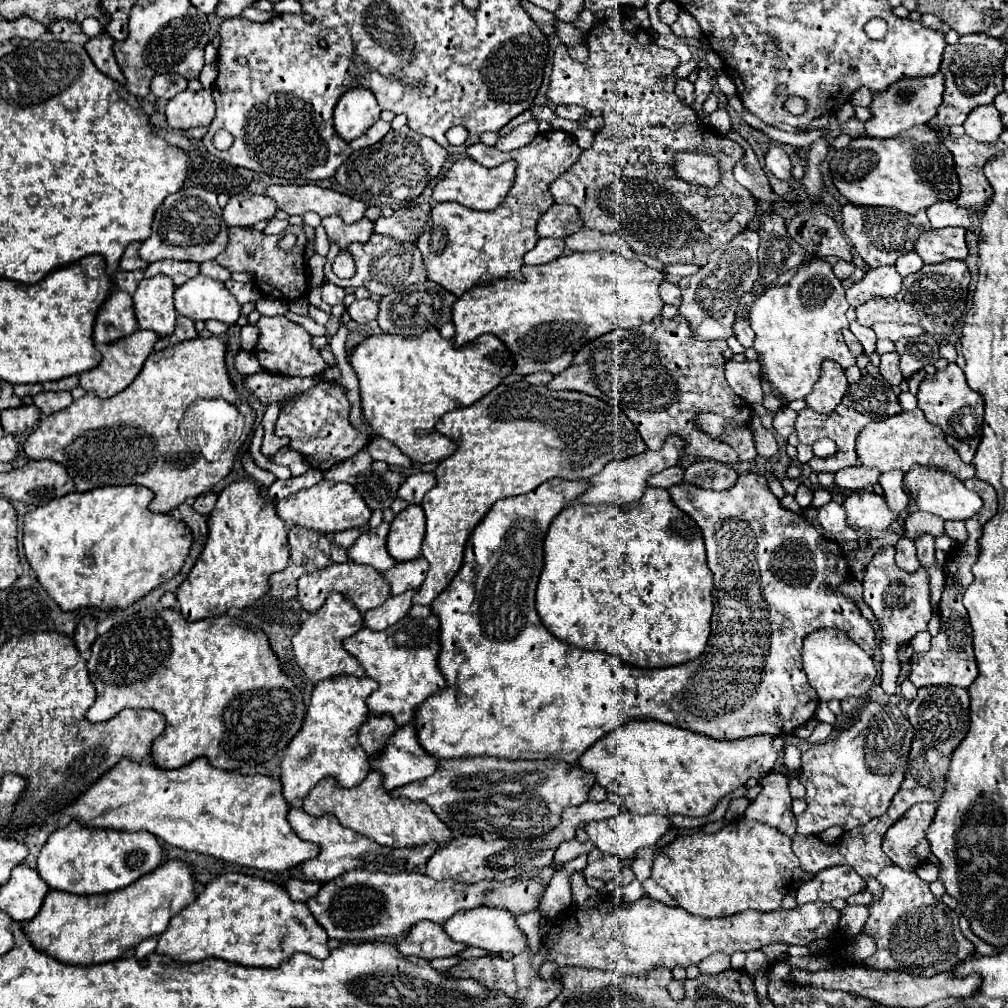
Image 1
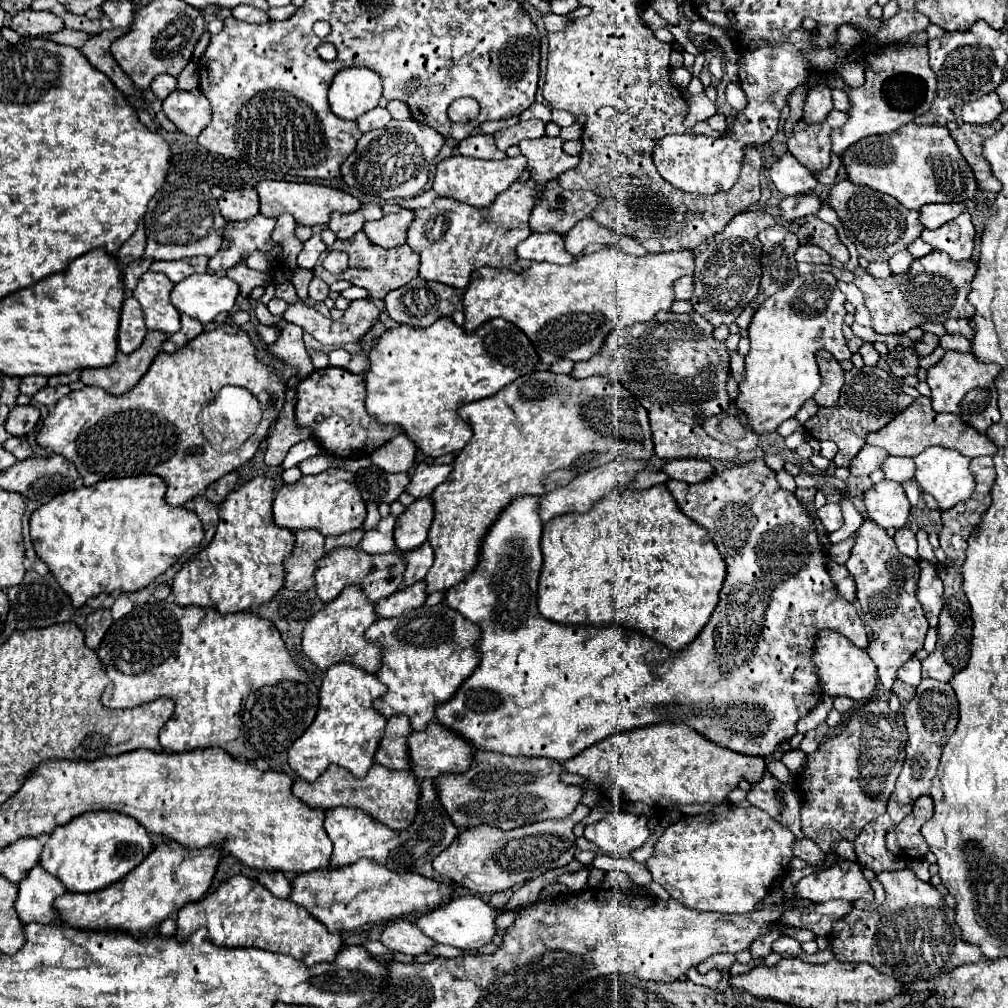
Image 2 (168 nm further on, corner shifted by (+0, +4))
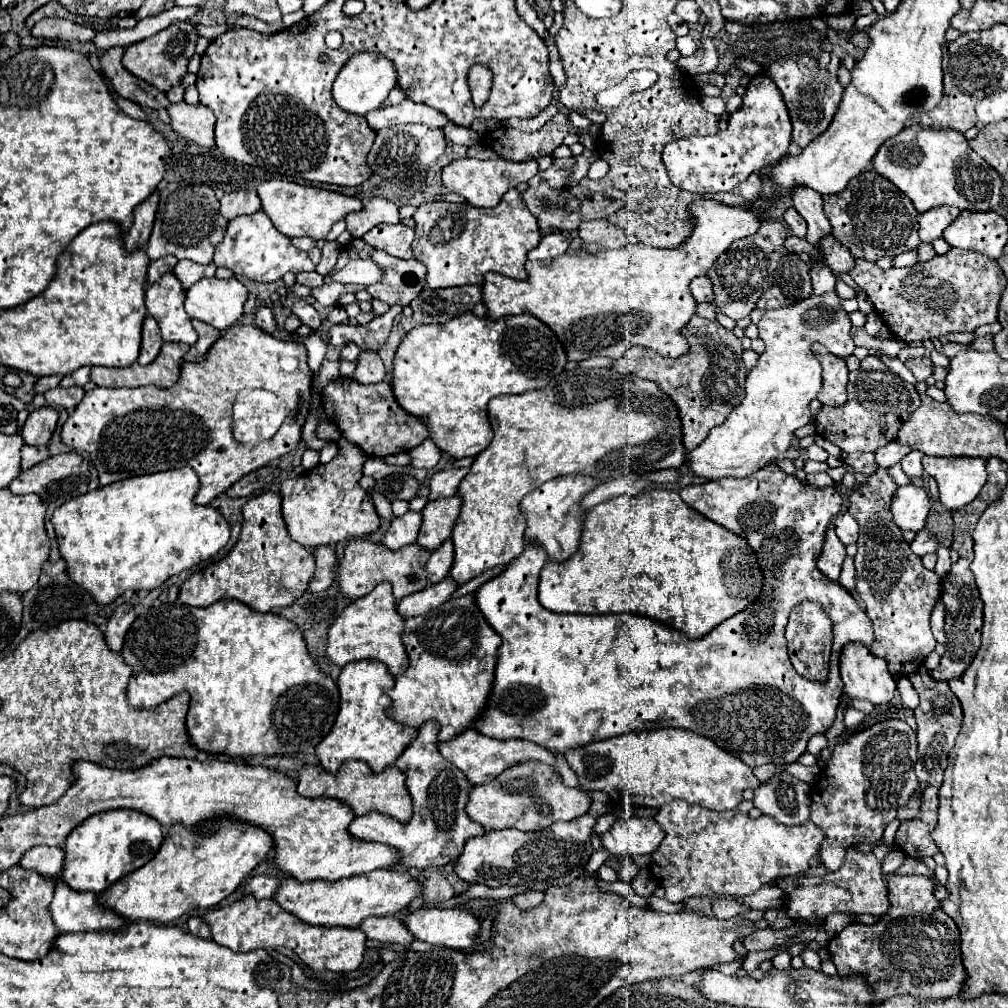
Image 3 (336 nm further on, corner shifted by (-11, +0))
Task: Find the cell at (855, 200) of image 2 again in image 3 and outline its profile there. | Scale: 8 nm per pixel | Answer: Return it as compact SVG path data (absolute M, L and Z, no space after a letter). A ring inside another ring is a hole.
M865 170L839 194L823 196L823 210L833 226L833 236L849 248L855 258L877 260L881 256L899 256L919 246L917 210L911 200L889 184L887 178L877 176L873 170Z

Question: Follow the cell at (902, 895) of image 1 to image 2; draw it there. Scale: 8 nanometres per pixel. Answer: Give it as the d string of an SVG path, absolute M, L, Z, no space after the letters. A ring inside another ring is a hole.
M908 868L880 872L876 878L886 890L886 902L872 912L852 910L848 916L836 920L830 946L838 960L868 962L878 972L894 976L904 984L930 980L956 966L982 960L980 948L962 938L954 920L954 910L946 904L936 886L916 878Z

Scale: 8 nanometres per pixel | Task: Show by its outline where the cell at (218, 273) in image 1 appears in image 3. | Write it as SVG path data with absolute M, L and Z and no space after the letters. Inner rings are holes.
M263 210L255 212L251 216L233 218L229 222L223 240L215 248L213 262L217 266L229 268L235 276L247 276L257 282L275 282L275 280L283 278L283 274L287 274L287 272L297 274L297 272L315 270L315 264L309 260L307 252L297 250L291 244L291 238L279 234Z

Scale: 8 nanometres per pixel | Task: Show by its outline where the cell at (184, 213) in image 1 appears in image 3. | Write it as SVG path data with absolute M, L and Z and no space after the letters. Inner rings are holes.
M171 182L161 190L153 234L147 242L145 252L151 260L173 254L179 260L187 258L199 264L209 264L213 260L215 246L223 240L225 228L227 228L227 220L219 214L219 200L215 198L209 186L205 184L189 186L189 184Z

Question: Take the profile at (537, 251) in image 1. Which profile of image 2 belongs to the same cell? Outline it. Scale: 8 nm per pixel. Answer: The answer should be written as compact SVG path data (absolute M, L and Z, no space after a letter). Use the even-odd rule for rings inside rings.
M556 232L546 234L530 234L526 240L522 240L516 248L518 258L538 260L538 262L554 262L554 264L570 264L574 256L566 252L564 238Z

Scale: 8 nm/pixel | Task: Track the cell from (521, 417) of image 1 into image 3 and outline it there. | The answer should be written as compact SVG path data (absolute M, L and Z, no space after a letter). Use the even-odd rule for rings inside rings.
M573 368L565 370L547 388L527 394L499 396L489 402L489 420L493 428L493 442L475 458L469 474L461 480L459 496L463 500L461 514L453 528L455 562L451 578L459 584L491 570L499 564L509 564L525 550L523 528L525 520L519 516L519 500L539 488L539 484L557 476L593 476L599 480L619 476L643 476L653 470L679 468L685 462L685 448L681 436L681 420L675 402L661 392L659 384L637 376L619 376L611 368Z

